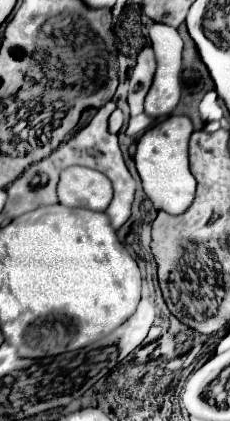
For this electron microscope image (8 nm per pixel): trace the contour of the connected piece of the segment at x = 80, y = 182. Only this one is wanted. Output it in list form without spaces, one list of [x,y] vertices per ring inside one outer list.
[[[69,167],[61,173],[57,185],[59,203],[65,207],[85,207],[105,211],[113,199],[109,177],[89,167]]]

